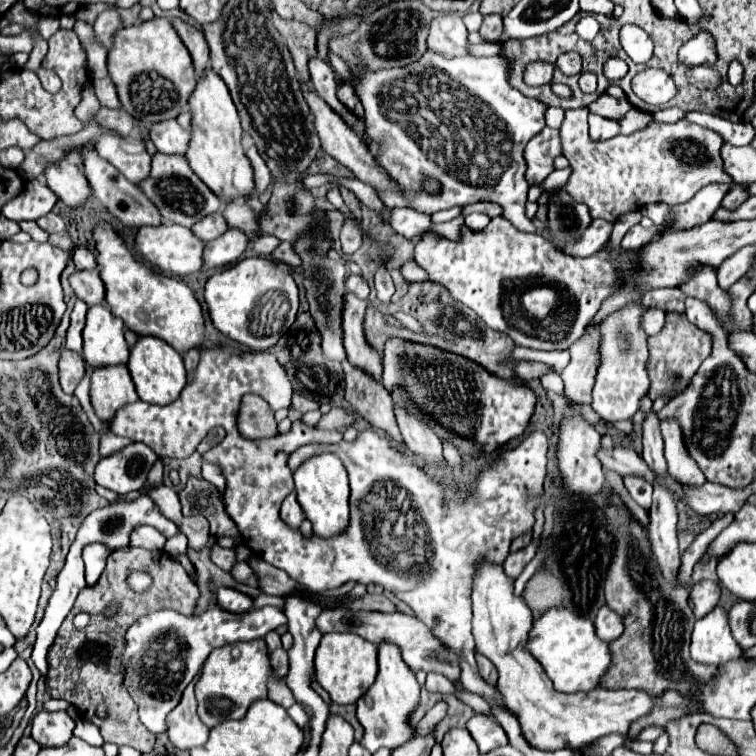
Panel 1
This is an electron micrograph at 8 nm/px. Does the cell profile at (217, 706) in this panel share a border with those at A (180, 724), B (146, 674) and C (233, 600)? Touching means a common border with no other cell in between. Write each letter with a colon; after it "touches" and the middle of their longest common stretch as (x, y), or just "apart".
A: touches (196, 702)
B: touches (225, 645)
C: apart

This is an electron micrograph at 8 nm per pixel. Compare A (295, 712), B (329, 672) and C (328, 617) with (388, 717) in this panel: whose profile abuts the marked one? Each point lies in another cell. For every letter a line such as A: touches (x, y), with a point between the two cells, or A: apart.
A: apart
B: touches (376, 673)
C: touches (400, 652)

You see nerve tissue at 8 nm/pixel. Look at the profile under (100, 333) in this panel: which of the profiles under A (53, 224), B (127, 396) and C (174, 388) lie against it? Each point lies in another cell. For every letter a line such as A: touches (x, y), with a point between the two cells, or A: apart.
A: apart
B: touches (108, 365)
C: touches (128, 356)

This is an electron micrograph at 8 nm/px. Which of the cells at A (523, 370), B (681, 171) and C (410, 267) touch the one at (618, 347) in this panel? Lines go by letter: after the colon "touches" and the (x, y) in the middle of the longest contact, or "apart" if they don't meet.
A: apart
B: apart
C: apart

